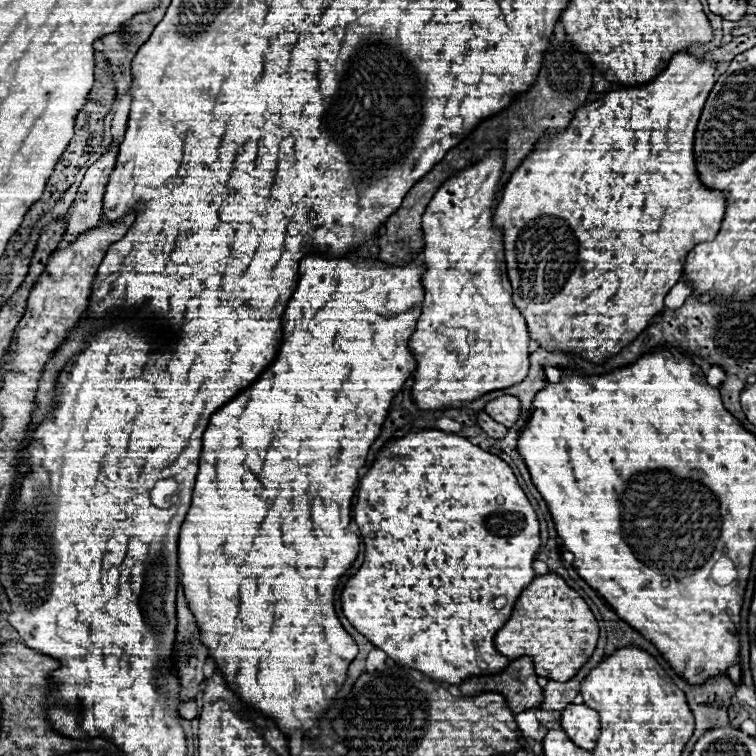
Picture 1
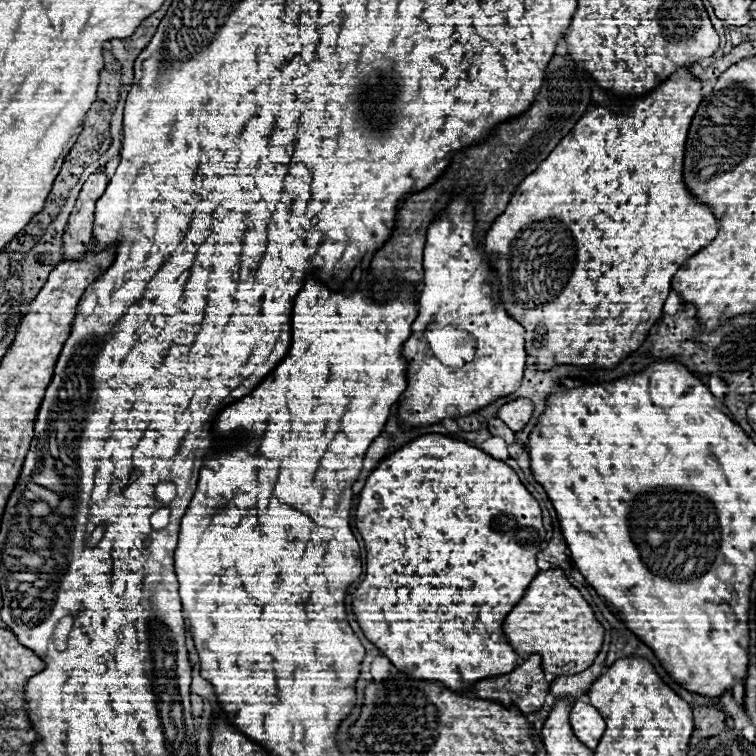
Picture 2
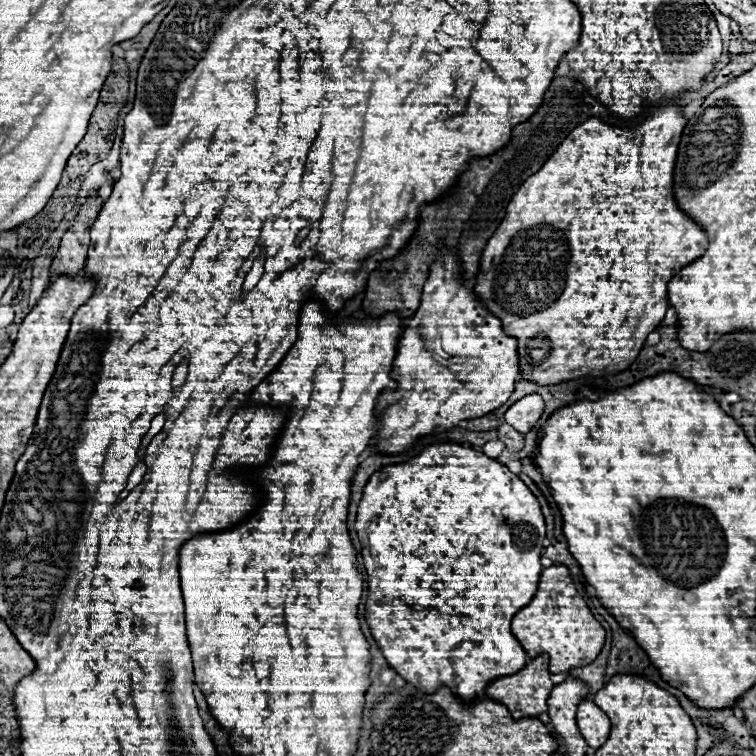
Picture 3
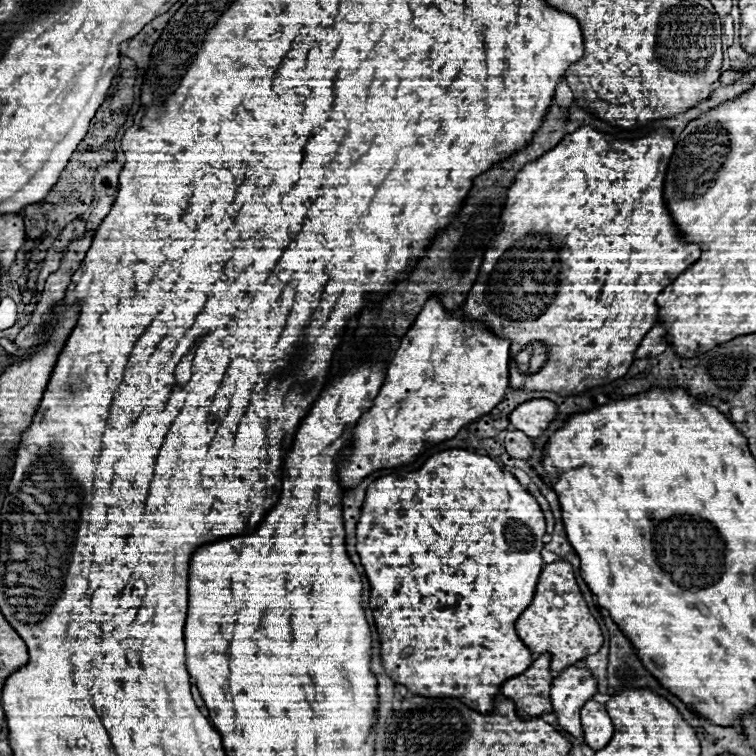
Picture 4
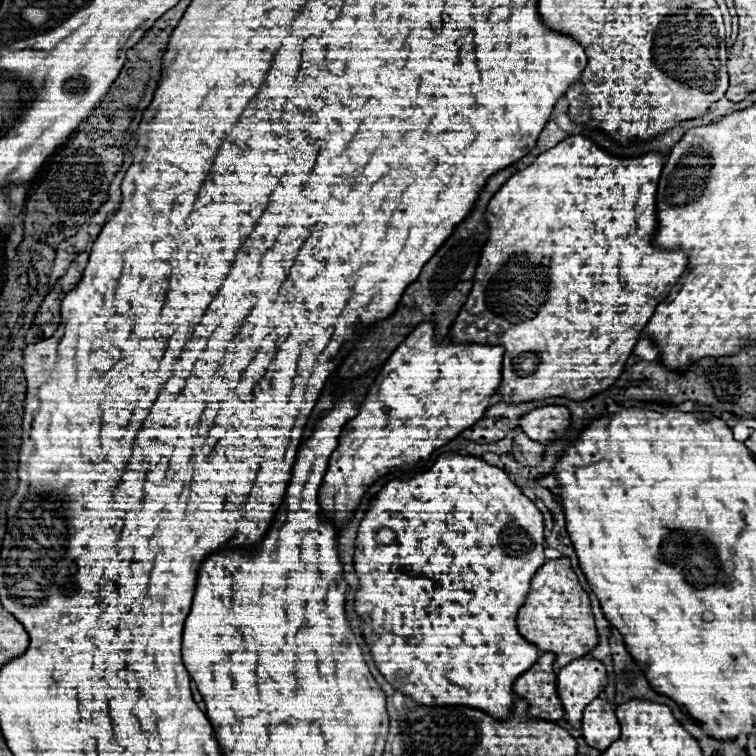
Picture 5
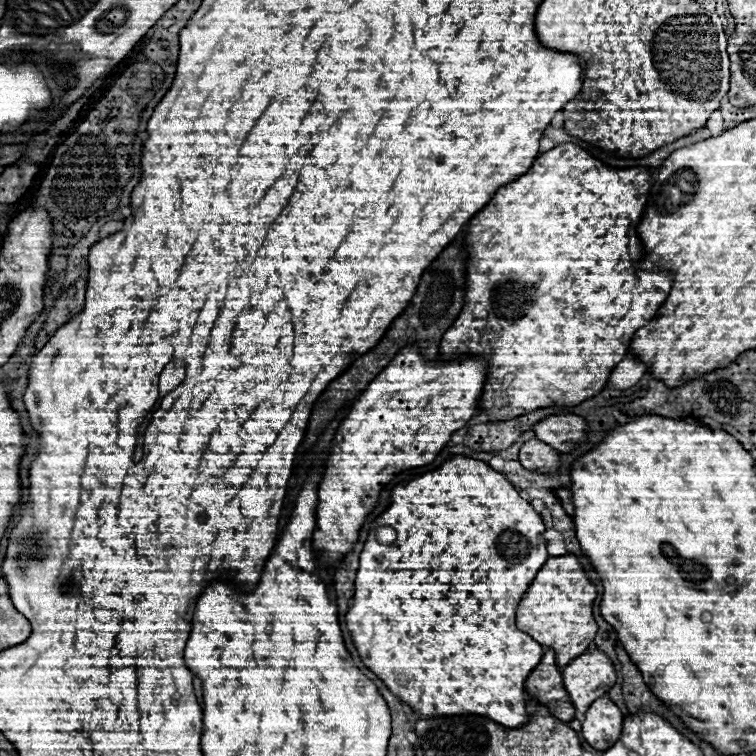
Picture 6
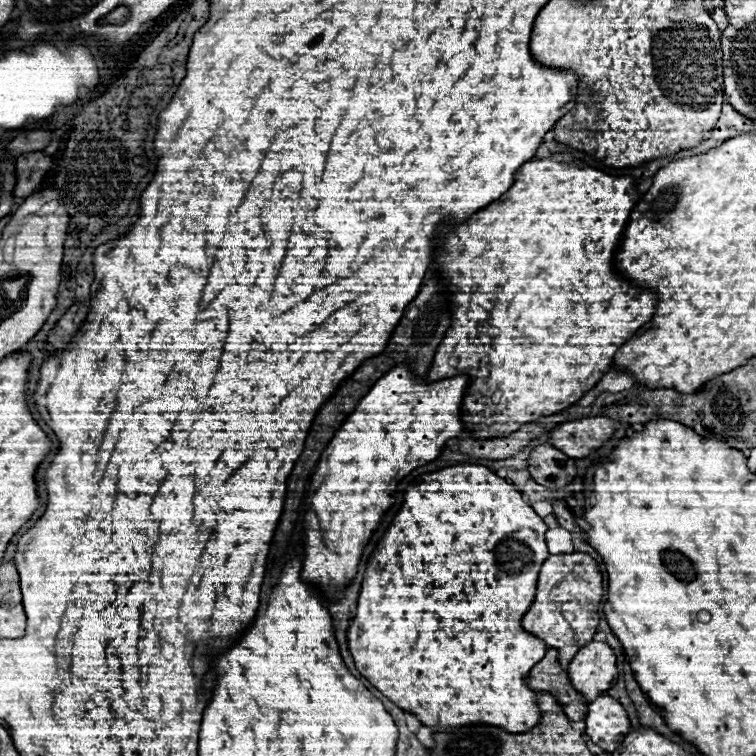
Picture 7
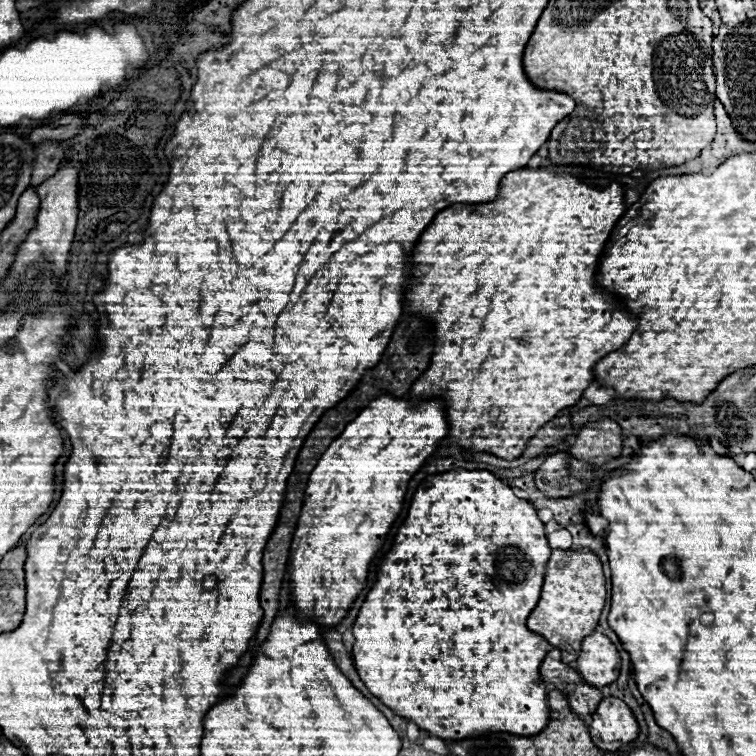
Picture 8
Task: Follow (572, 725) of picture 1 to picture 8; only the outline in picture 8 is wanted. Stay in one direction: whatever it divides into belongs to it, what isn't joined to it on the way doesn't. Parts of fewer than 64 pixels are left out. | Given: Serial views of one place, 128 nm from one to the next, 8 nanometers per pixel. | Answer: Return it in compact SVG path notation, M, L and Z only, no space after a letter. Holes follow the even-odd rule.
M604 698L588 724L594 744L604 752L614 752L638 736L638 722L632 710L618 698Z

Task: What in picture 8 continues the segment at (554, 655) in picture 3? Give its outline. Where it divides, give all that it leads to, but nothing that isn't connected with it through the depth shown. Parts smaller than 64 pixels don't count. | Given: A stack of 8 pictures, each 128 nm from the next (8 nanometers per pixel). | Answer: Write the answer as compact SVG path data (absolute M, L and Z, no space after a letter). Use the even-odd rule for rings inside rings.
M552 550L552 556L546 564L540 600L530 612L526 626L532 632L544 636L552 646L560 648L562 660L570 664L578 658L580 642L598 626L604 602L606 588L600 558L584 550Z

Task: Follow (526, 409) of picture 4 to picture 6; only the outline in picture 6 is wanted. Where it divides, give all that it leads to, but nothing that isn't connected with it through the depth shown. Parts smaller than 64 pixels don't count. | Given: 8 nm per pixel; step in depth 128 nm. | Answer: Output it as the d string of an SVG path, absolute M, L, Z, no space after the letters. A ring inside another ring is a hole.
M554 414L532 426L534 436L558 452L570 452L586 434L584 418L576 414Z

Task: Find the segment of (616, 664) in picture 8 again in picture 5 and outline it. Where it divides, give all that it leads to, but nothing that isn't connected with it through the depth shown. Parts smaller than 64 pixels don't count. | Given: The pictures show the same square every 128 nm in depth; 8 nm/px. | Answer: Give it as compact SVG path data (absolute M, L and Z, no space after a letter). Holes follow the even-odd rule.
M590 656L572 660L558 672L556 688L564 706L564 720L574 730L580 730L580 718L586 704L598 698L598 694L604 692L606 684L606 668Z

